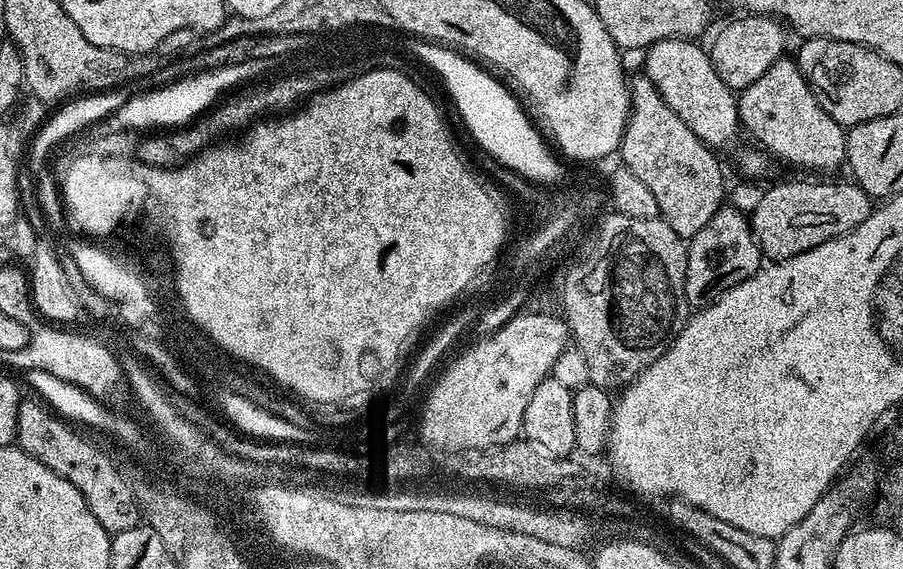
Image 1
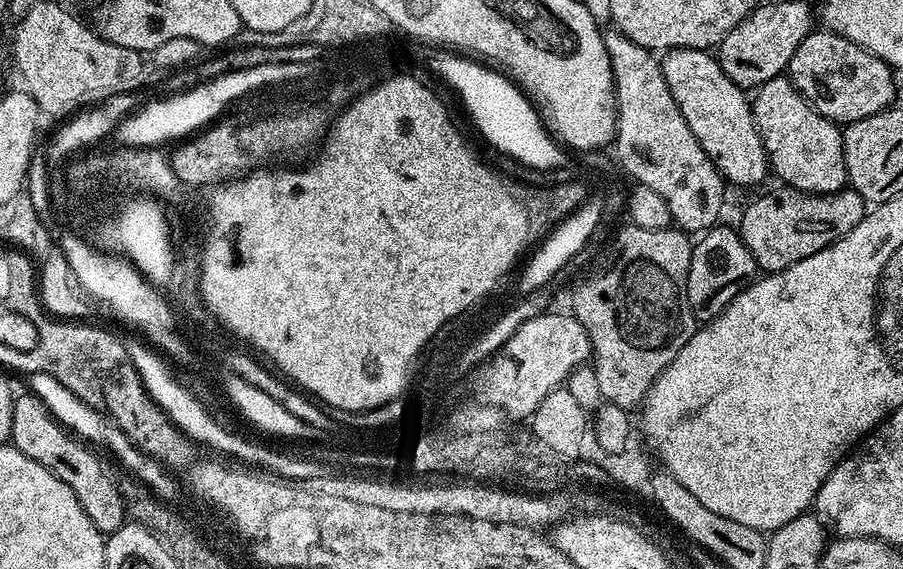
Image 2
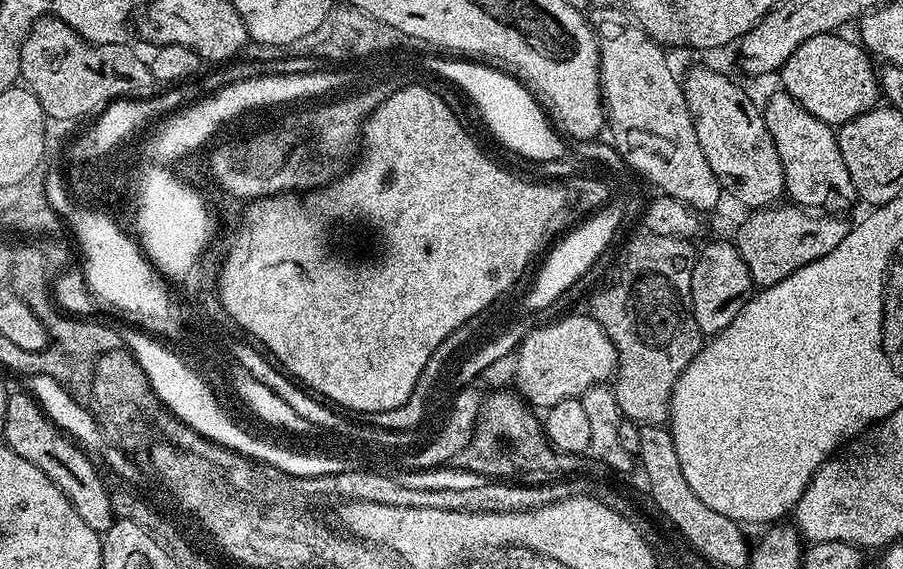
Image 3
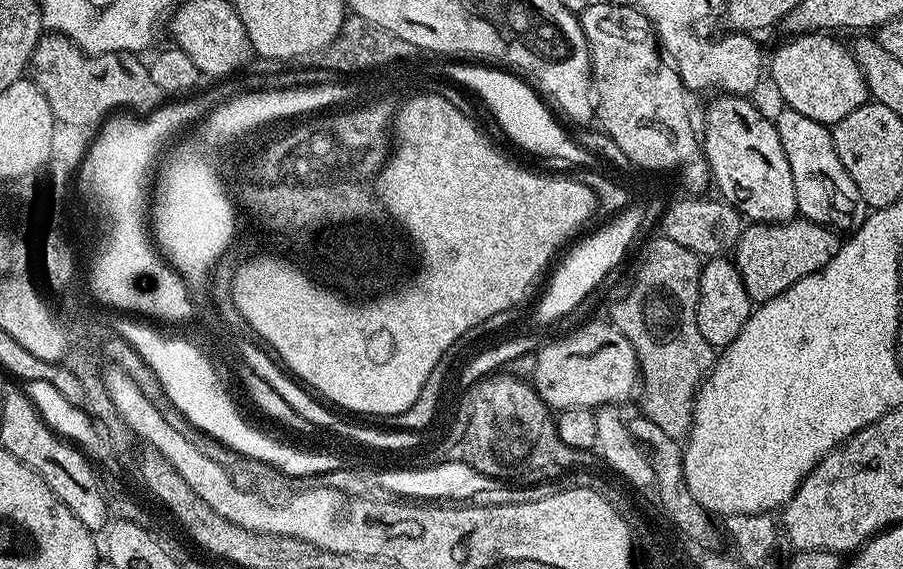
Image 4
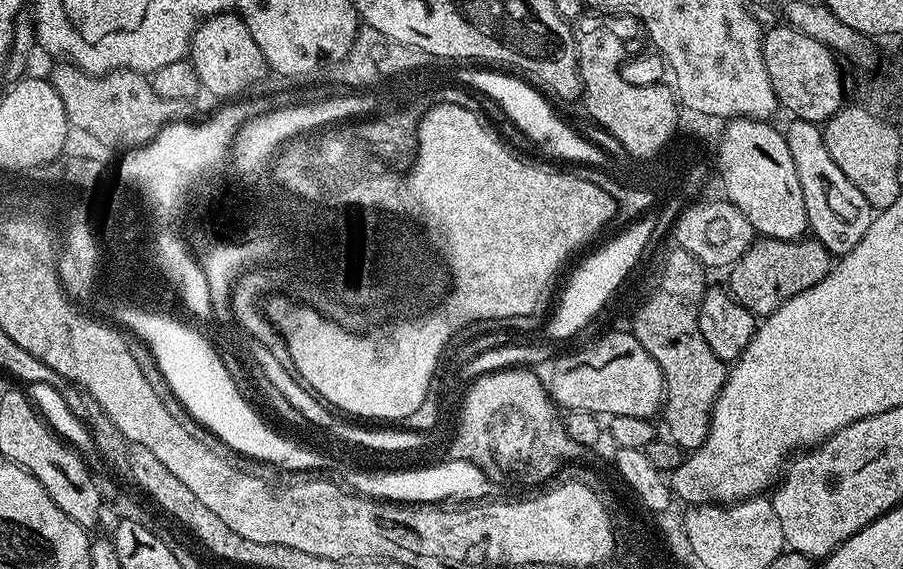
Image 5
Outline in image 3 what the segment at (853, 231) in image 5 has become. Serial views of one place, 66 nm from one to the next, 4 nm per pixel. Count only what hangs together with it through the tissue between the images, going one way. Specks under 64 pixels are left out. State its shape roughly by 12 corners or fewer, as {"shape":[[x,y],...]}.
{"shape":[[790,93],[763,105],[786,196],[840,214],[857,203],[833,125]]}

